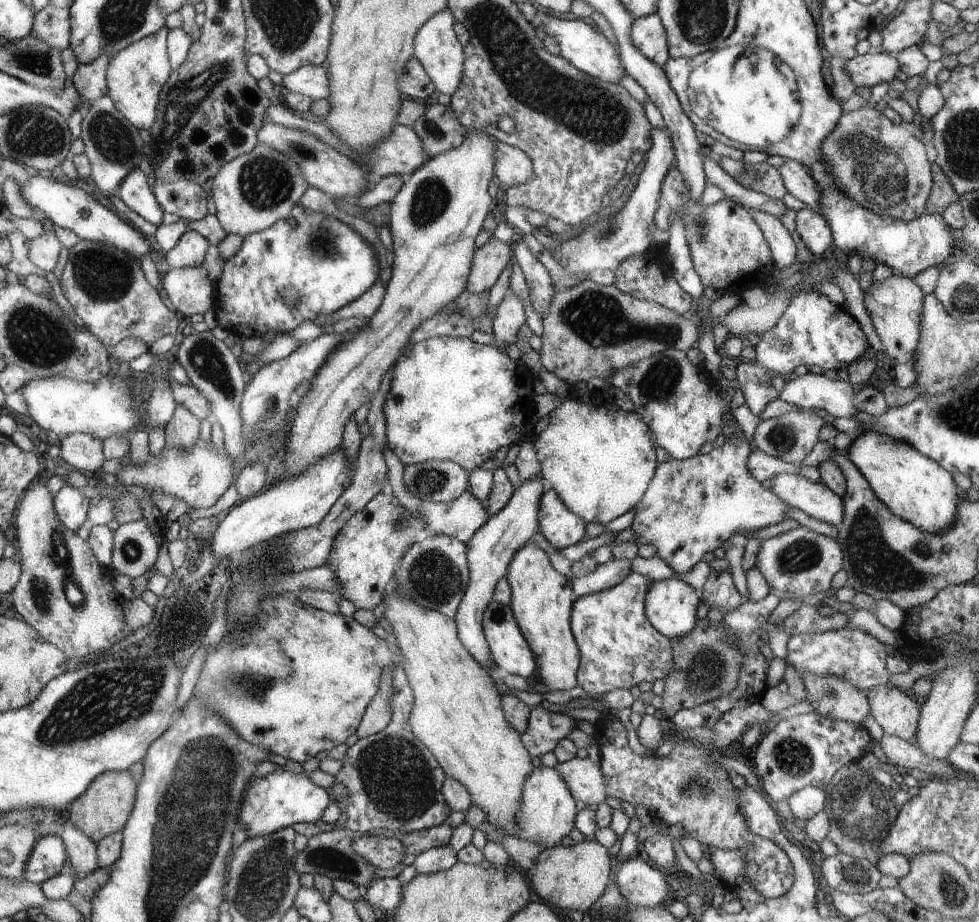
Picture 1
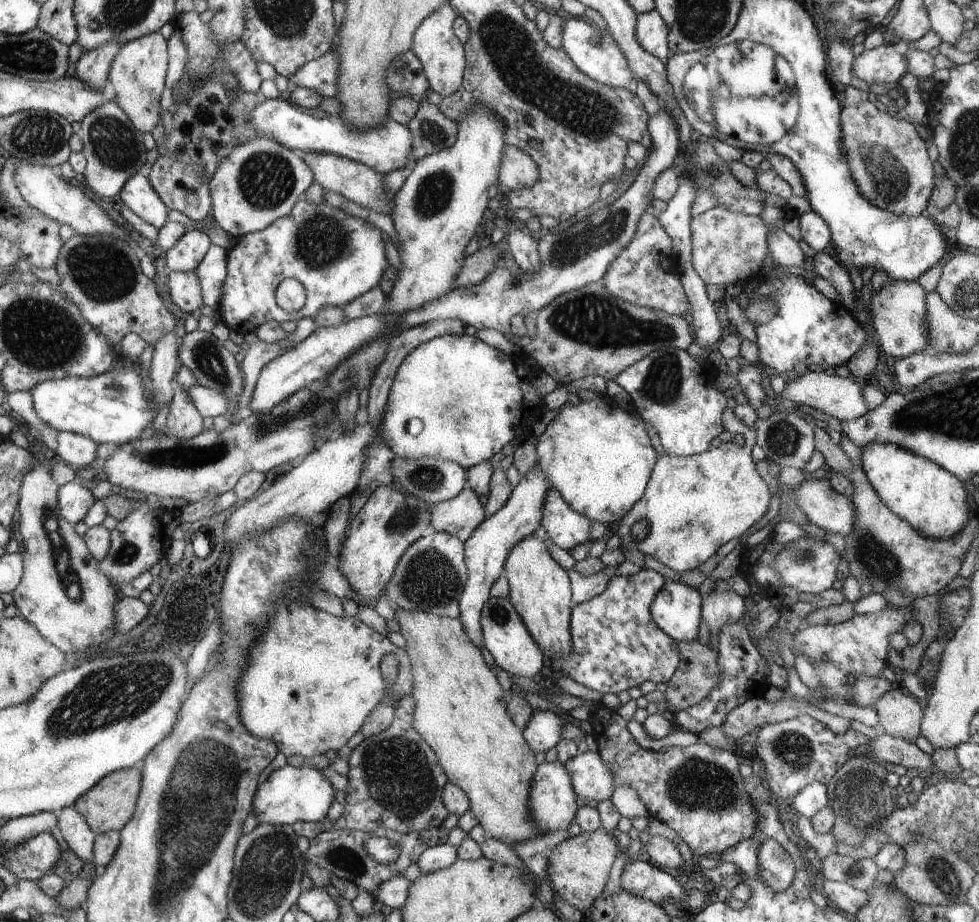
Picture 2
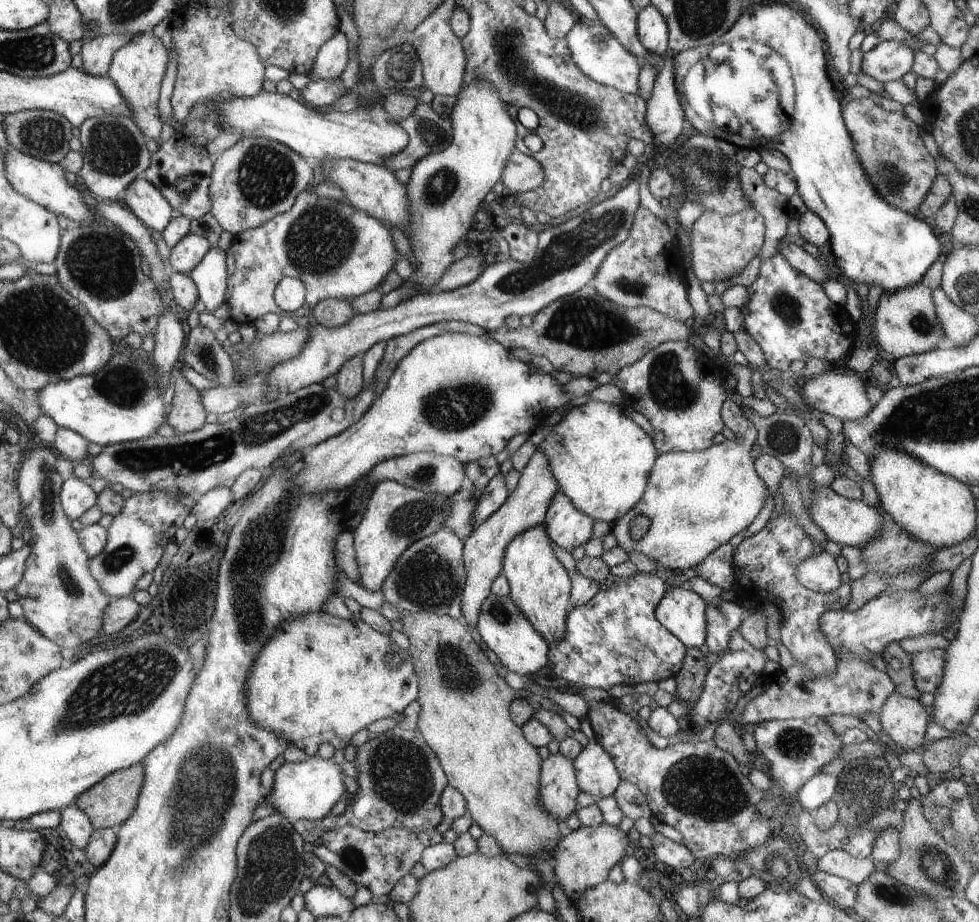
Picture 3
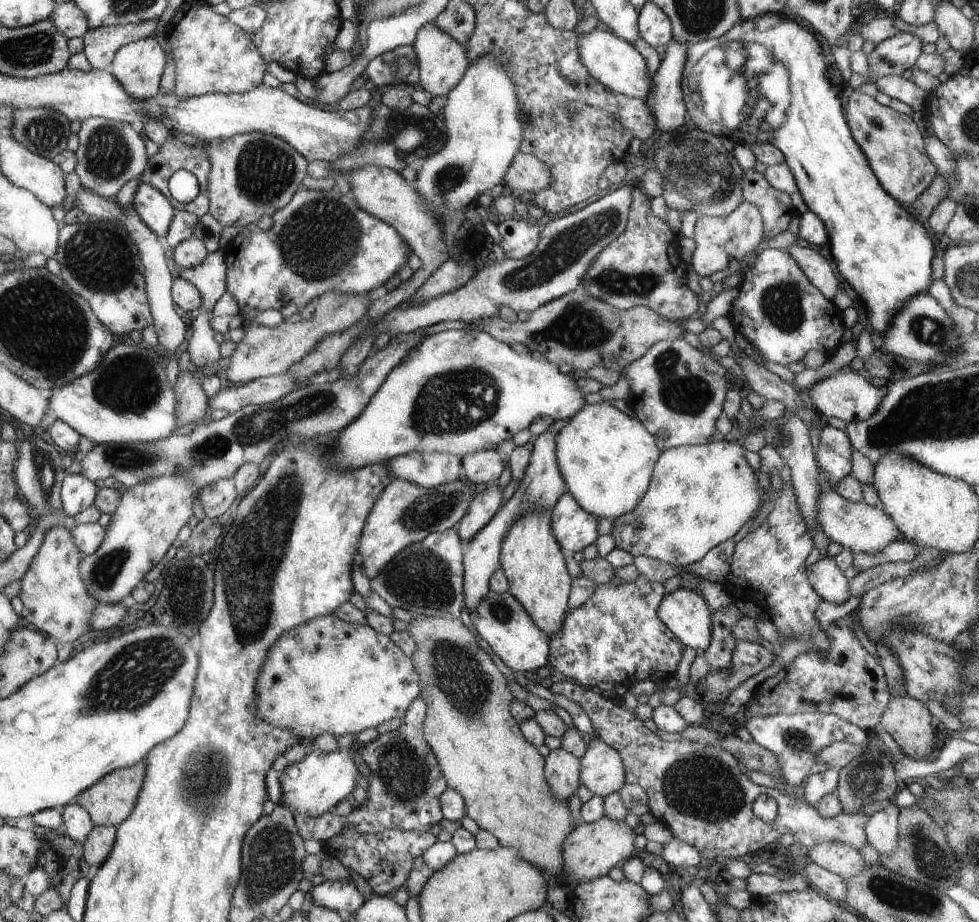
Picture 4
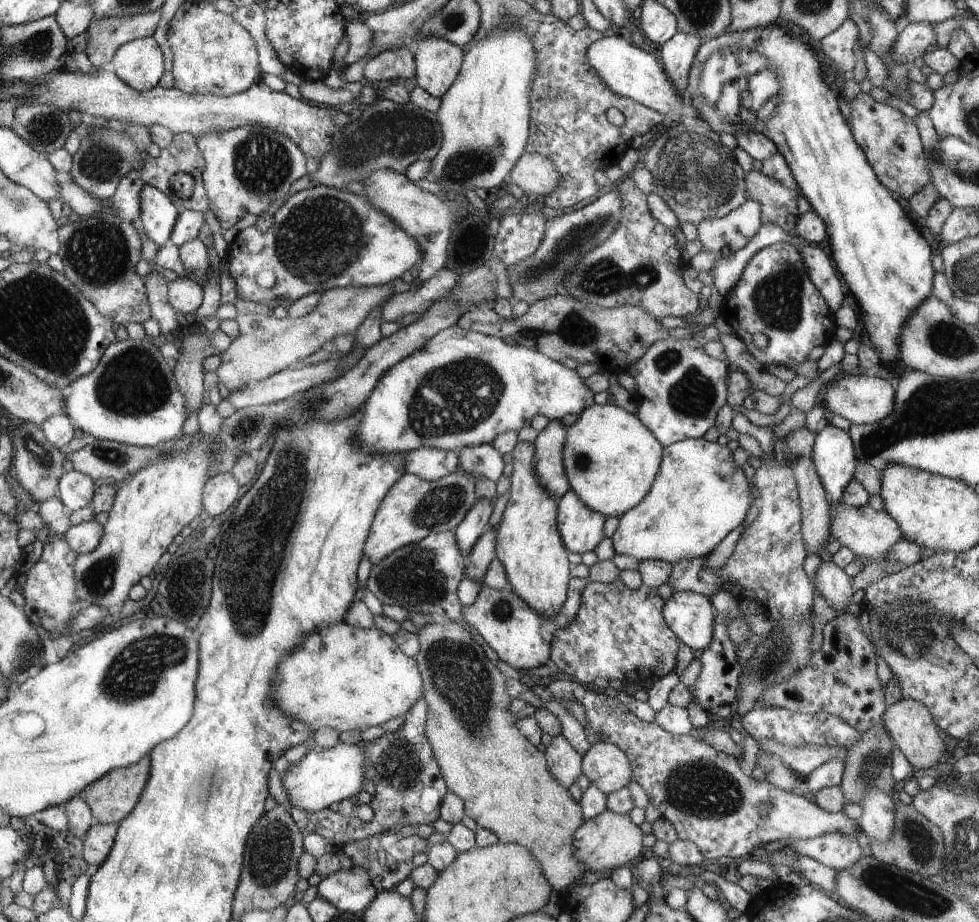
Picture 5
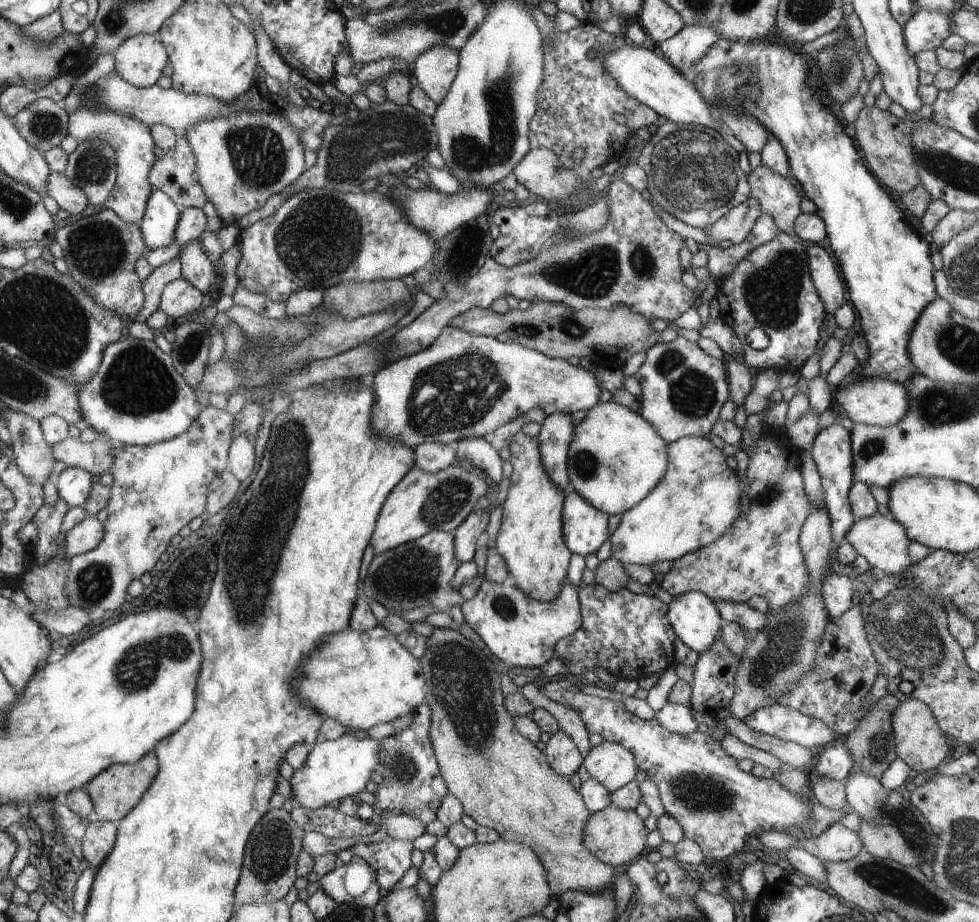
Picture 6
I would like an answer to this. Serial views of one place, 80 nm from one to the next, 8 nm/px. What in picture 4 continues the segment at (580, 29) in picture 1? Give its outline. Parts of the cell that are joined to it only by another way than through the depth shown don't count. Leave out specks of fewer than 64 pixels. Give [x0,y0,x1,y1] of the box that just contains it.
[577,25,651,101]

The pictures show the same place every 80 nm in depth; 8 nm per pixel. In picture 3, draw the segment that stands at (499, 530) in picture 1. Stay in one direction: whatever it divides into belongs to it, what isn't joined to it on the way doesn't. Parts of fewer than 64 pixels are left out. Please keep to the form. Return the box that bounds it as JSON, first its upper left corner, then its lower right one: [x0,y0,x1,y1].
[462,450,560,627]

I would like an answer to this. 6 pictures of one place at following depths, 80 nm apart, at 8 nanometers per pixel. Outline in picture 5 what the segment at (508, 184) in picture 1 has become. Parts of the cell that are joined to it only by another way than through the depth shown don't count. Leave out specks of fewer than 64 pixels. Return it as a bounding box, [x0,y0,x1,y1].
[510,153,560,199]

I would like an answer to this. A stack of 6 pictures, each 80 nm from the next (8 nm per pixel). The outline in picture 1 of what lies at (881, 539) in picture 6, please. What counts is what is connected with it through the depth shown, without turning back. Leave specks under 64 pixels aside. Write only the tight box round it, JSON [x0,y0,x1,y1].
[767,474,844,526]

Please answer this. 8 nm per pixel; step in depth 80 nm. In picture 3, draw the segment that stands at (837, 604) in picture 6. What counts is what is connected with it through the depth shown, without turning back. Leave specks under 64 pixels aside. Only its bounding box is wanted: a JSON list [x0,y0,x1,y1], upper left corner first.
[798,551,842,594]

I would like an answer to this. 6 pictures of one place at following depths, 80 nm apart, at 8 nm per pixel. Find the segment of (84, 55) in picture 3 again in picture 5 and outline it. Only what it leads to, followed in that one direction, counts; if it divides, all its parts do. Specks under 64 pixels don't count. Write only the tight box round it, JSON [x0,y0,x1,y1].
[86,10,161,68]

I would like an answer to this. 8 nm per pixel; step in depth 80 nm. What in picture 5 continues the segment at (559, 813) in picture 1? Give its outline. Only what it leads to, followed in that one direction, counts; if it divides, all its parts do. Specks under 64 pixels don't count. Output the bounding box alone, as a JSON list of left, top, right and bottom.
[546,734,584,789]

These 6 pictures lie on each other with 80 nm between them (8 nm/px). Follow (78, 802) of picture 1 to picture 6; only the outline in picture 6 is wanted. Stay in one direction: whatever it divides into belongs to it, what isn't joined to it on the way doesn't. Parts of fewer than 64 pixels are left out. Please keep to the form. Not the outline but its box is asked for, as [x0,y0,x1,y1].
[83,750,159,822]

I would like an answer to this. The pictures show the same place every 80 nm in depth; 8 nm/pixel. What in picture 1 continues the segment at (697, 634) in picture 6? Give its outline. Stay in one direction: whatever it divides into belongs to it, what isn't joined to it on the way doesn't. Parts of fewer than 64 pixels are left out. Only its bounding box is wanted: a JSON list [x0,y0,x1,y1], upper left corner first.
[644,578,699,640]

